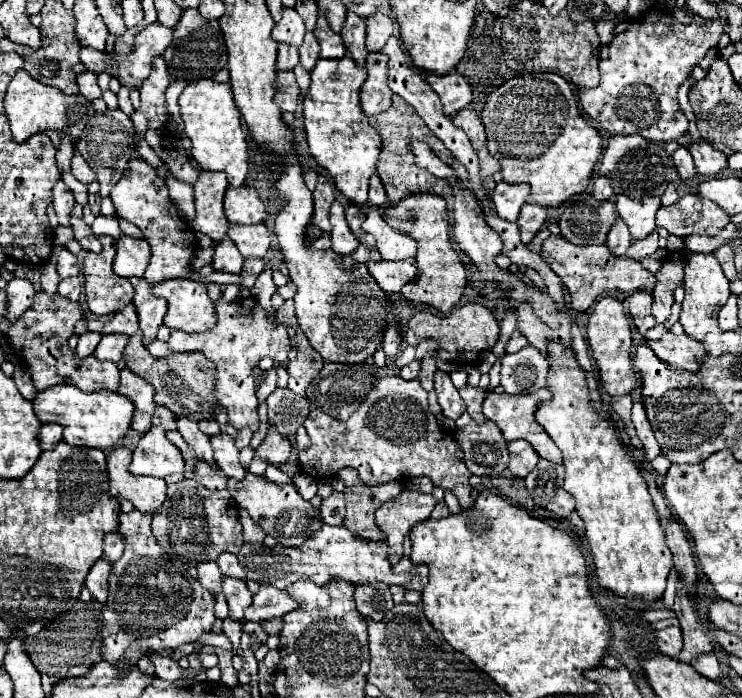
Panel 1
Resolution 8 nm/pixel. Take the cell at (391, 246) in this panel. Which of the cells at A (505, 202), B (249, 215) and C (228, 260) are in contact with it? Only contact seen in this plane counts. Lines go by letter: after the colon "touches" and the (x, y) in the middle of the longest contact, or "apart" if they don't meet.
A: apart
B: apart
C: apart

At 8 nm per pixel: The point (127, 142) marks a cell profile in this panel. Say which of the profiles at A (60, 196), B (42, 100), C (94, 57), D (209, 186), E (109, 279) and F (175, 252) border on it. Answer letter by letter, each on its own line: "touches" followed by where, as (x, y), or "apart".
A: apart
B: touches (84, 128)
C: apart
D: apart
E: apart
F: touches (125, 172)

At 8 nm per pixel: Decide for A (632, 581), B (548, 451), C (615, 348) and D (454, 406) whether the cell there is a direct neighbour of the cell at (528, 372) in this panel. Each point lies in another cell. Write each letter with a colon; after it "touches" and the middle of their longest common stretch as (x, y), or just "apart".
A: touches (548, 371)
B: touches (524, 393)
C: apart
D: apart

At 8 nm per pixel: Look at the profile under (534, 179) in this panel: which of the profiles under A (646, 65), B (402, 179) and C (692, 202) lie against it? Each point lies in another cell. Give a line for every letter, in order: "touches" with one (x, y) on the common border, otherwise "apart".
A: touches (583, 113)
B: apart
C: apart

